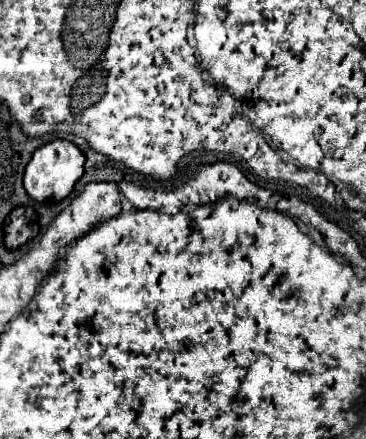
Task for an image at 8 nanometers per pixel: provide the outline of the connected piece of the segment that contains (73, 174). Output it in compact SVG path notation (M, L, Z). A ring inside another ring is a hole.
M53 140L37 148L31 162L25 168L25 180L23 180L29 198L39 204L61 202L73 192L77 180L83 176L83 162L85 162L85 156L81 154L81 150L67 140Z

